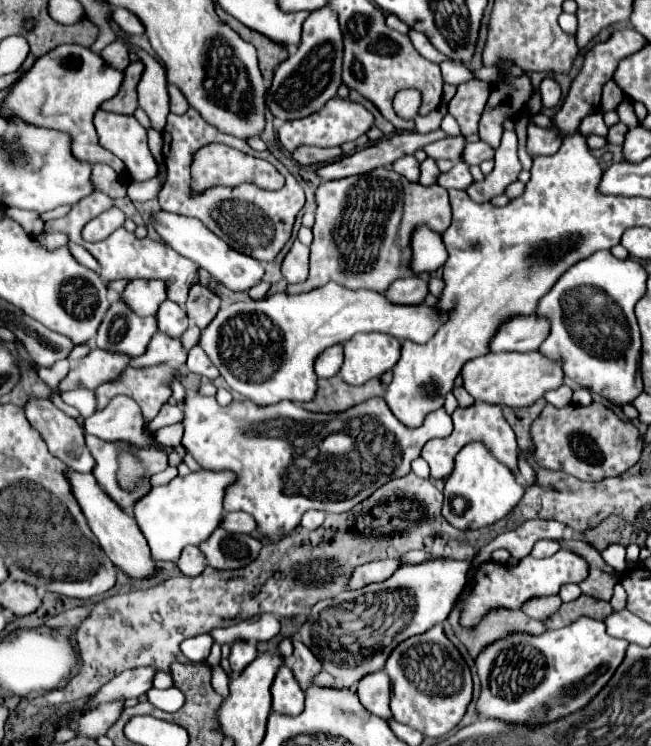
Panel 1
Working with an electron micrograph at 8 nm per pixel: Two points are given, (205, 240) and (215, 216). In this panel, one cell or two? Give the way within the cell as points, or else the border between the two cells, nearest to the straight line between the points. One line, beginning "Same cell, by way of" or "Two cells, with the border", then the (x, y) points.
Two cells, with the border (162, 210), (200, 219), (213, 233), (216, 233), (223, 241), (226, 241), (233, 249), (246, 253), (257, 259), (257, 261), (264, 263)

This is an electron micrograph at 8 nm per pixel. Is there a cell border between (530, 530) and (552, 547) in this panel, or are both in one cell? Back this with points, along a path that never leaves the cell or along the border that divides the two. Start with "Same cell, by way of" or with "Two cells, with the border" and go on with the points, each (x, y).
Two cells, with the border (531, 554), (533, 545), (535, 545), (537, 541), (543, 539), (558, 540)

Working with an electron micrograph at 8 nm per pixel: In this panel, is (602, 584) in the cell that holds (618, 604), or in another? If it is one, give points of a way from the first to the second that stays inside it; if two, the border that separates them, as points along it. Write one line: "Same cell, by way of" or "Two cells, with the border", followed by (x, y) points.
Two cells, with the border (609, 602), (614, 594), (614, 586), (619, 581)

